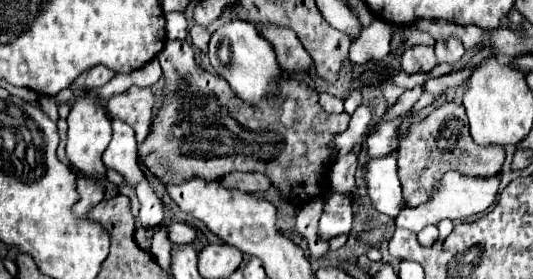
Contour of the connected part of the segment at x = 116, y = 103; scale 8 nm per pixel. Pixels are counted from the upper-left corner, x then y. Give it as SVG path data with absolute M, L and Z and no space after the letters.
M132 85L128 91L110 97L106 109L112 119L128 123L136 131L138 143L142 143L150 131L154 97L150 87Z

